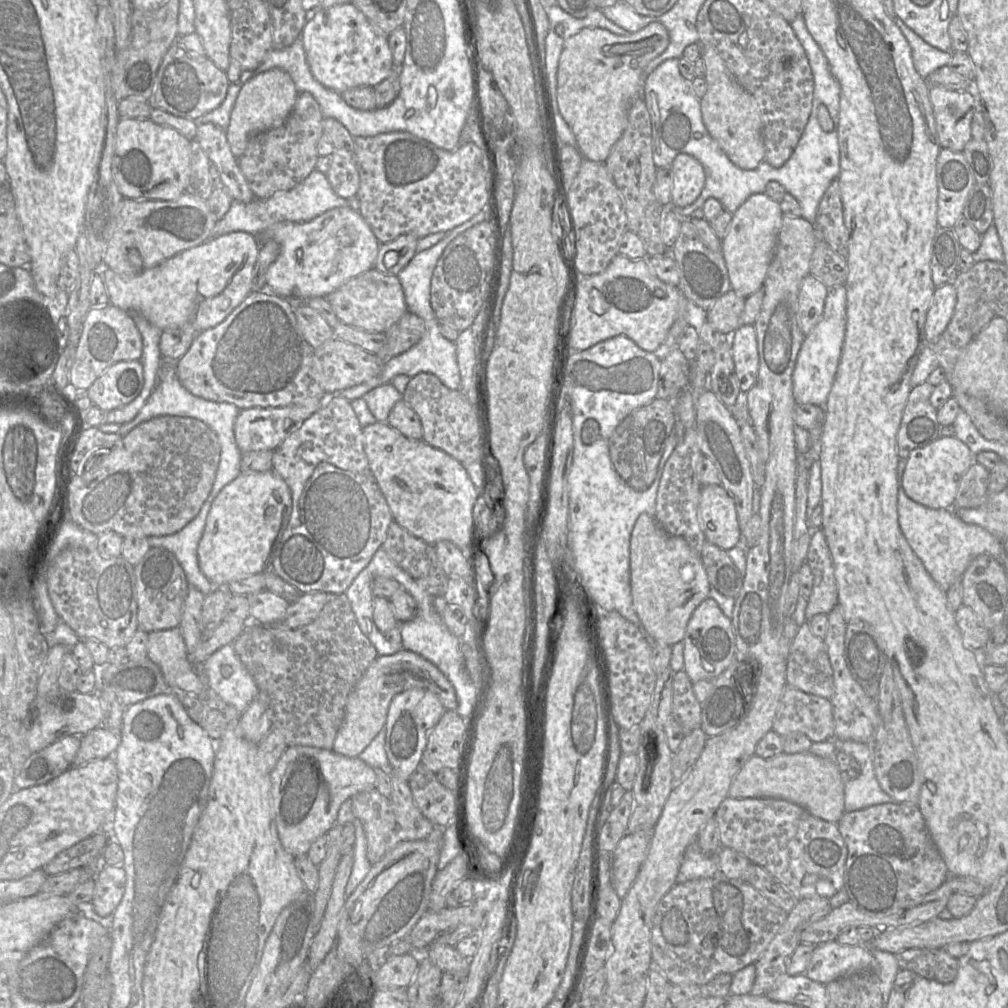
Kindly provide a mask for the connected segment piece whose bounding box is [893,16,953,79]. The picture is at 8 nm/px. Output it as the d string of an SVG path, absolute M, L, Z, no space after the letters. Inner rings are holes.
M896 16L893 21L900 28L908 41L911 47L914 67L923 79L927 78L938 68L949 64L952 59L953 52L944 52L929 45L903 21L901 21L898 16Z

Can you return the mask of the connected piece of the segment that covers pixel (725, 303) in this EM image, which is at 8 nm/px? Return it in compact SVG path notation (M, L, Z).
M729 290L707 312L707 320L716 330L731 335L740 327L744 305L745 298Z

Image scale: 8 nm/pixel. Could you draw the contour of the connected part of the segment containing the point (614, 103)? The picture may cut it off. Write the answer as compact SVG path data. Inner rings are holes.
M652 22L626 36L616 35L602 28L584 28L564 42L557 73L558 106L574 133L577 149L584 158L601 163L606 161L627 126L628 112L638 97L639 79L644 69L665 51L669 42L668 31L659 22Z

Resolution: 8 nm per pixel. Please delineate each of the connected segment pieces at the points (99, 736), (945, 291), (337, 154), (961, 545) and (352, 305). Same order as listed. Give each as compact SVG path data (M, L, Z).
M98 727L80 737L81 745L73 761L75 767L113 756L120 744L121 732Z
M953 282L936 287L925 321L925 337L928 344L938 341L947 328L957 303Z
M335 151L330 157L331 164L325 175L333 191L344 199L356 199L360 185L357 164L346 151Z
M899 459L897 467L897 512L899 525L911 549L921 560L927 572L930 574L932 579L941 587L941 589L946 592L954 582L956 582L958 579L962 579L962 576L968 568L969 564L978 555L988 554L998 560L1003 565L1003 561L1007 553L1002 545L1002 542L995 536L993 536L989 531L987 531L981 526L965 523L955 514L954 508L929 508L913 501L907 496L902 486L902 477L906 464L907 459Z
M372 268L326 296L340 322L367 332L385 333L408 311L397 275L386 275Z

